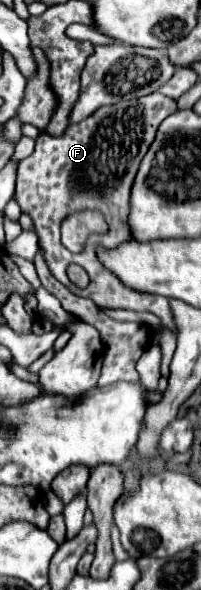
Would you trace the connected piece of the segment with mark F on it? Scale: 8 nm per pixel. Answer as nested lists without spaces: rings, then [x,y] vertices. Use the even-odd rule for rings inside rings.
[[[152,92],[138,100],[124,100],[118,104],[98,108],[98,112],[92,112],[82,122],[70,124],[62,138],[40,134],[36,138],[36,150],[18,164],[18,172],[16,172],[16,200],[22,212],[30,214],[36,226],[40,246],[44,248],[44,258],[54,278],[60,280],[72,294],[90,298],[100,308],[110,308],[110,310],[124,308],[124,310],[136,310],[136,312],[150,312],[158,316],[162,320],[162,326],[170,328],[174,334],[176,334],[176,328],[174,328],[174,316],[172,316],[168,298],[122,288],[122,282],[116,276],[110,276],[106,268],[102,268],[100,260],[96,258],[96,250],[70,254],[70,250],[66,250],[60,242],[60,224],[68,214],[76,210],[86,210],[86,208],[100,210],[106,216],[106,222],[110,226],[110,230],[104,234],[104,246],[116,248],[118,244],[130,240],[132,236],[126,224],[130,184],[134,182],[138,164],[146,154],[146,148],[150,148],[156,136],[158,124],[166,116],[170,116],[170,112],[176,112],[176,110],[178,110],[176,100],[160,92]],[[68,264],[78,264],[88,272],[90,284],[86,288],[78,288],[68,280],[66,276]]]

